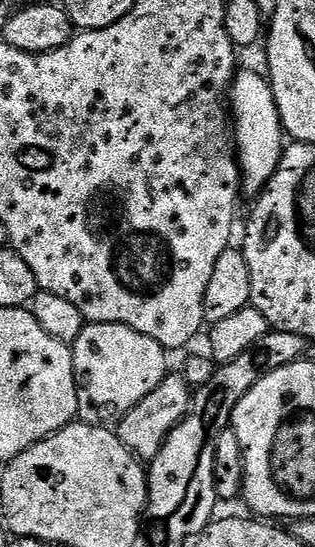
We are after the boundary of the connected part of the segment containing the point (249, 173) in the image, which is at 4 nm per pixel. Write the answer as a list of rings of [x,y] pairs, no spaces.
[[[238,69],[233,76],[233,84],[227,95],[231,107],[232,133],[235,135],[235,153],[241,171],[241,188],[247,195],[256,196],[273,179],[273,173],[281,162],[287,145],[287,135],[281,124],[279,108],[275,104],[273,90],[268,77],[253,70]]]

